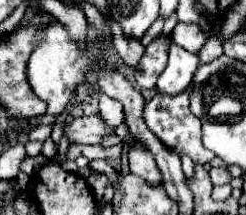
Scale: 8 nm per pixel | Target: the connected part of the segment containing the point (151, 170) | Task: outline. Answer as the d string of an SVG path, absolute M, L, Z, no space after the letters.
M141 144L135 150L129 150L129 170L139 176L145 178L145 182L149 182L149 186L155 186L157 182L161 182L161 170L157 170L157 162L153 158L153 154L143 148Z

